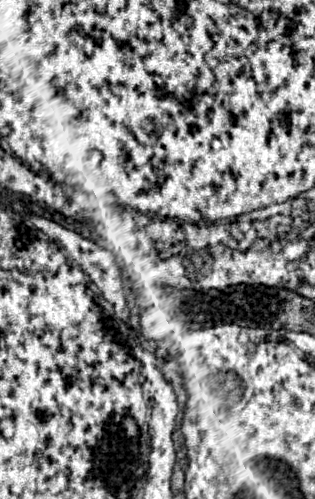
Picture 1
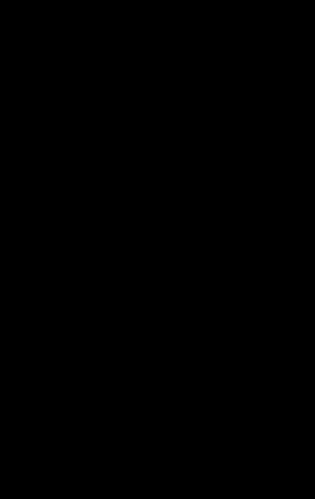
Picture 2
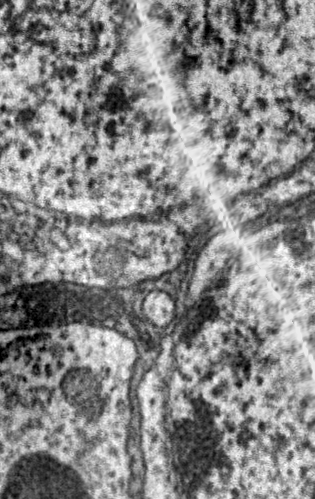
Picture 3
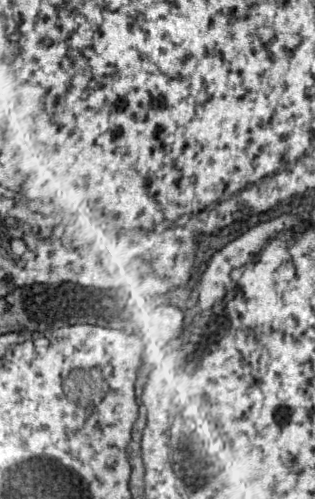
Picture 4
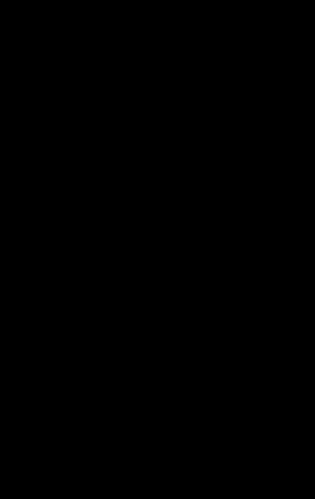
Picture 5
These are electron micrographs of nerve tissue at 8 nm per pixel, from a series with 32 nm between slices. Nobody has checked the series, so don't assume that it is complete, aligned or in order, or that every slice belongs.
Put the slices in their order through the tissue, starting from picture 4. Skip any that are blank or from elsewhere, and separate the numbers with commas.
4, 1, 3

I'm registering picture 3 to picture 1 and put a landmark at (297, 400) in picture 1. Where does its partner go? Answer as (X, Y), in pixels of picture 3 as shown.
(9, 398)

